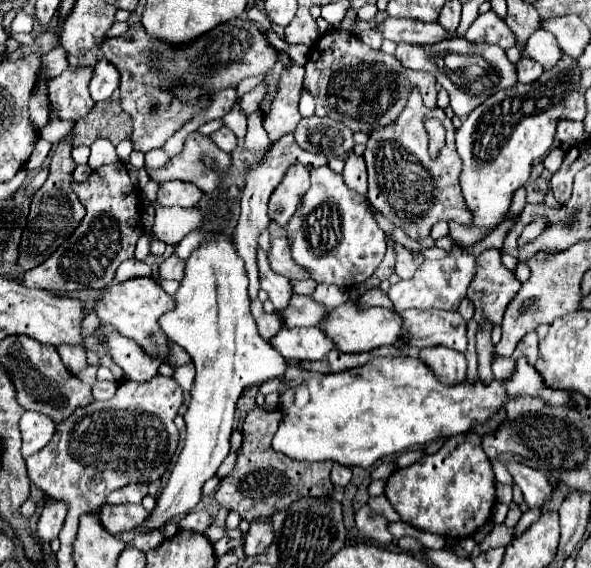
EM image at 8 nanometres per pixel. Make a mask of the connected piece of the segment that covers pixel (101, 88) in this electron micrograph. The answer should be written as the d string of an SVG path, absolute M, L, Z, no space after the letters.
M101 59L93 69L93 79L89 83L91 97L95 101L103 101L111 97L111 93L119 87L119 71L107 59Z

